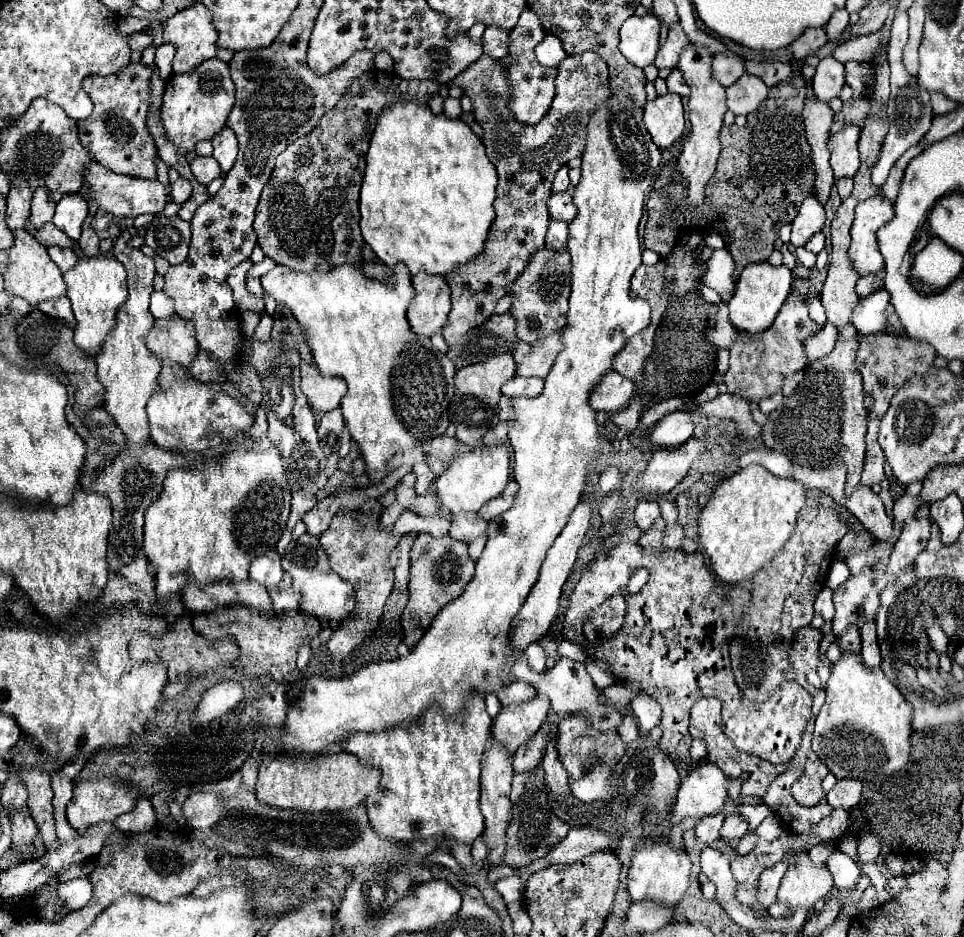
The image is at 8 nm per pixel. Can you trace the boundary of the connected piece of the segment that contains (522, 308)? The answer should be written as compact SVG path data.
M547 246L531 254L525 270L517 276L507 294L513 296L511 312L515 316L515 334L523 342L537 342L551 332L557 332L567 324L569 312L569 292L571 292L571 256L569 252L557 252Z

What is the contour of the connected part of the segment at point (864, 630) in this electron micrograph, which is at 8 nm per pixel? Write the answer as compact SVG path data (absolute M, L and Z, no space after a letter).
M869 620L861 626L861 656L867 668L879 668L881 664L881 654L879 654L879 644L877 644L877 634L875 634L875 622Z

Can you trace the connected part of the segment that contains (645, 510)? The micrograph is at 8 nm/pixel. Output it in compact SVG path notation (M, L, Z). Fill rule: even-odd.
M643 500L635 508L635 522L637 522L637 526L639 526L641 532L647 532L660 516L661 510L656 501Z

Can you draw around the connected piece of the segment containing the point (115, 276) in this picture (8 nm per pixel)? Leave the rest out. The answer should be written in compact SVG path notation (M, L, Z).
M81 256L77 264L63 274L67 284L67 298L71 300L73 314L77 320L75 326L75 344L95 356L113 328L115 314L127 298L127 282L125 282L125 268L113 256Z

